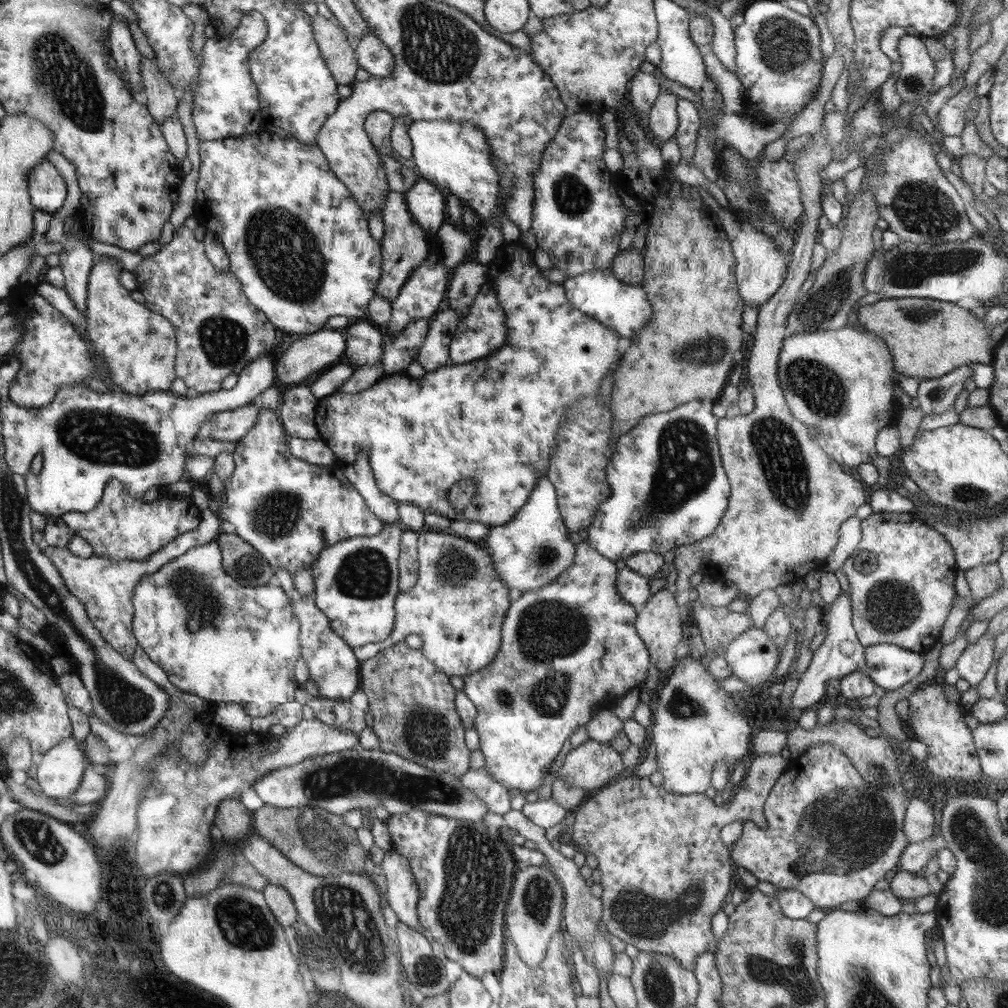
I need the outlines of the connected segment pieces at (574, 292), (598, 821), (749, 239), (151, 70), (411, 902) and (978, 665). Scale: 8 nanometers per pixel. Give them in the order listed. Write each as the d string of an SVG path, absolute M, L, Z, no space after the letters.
M595 268L578 276L567 278L562 284L570 304L580 312L594 317L606 328L617 332L622 338L634 338L651 320L653 310L642 284L631 285L614 276L610 268Z
M781 754L757 756L748 766L735 800L720 806L706 795L678 795L668 792L662 786L652 785L648 777L639 777L633 772L622 775L606 787L588 795L574 816L572 836L579 850L591 852L598 858L597 869L601 872L603 889L600 898L603 906L601 921L608 932L624 943L633 944L639 952L674 957L682 968L692 971L696 957L706 952L714 953L718 942L712 931L712 920L723 909L734 874L730 850L719 835L721 828L737 820L750 820L762 825L767 795L788 763L789 760Z
M698 187L698 193L702 197L702 201L714 212L718 217L719 223L722 225L724 232L727 234L728 240L733 248L733 255L736 259L734 274L737 278L737 287L739 295L742 297L746 306L761 306L782 286L787 275L787 265L784 263L784 254L787 252L780 250L779 246L774 244L773 238L768 238L761 233L748 220L739 219L729 210L722 206L708 193L703 187Z
M143 56L141 61L143 90L147 96L145 105L152 113L154 120L161 125L169 116L176 113L178 92L166 79L156 62Z
M394 850L386 851L380 864L386 875L386 893L388 905L396 913L399 922L418 928L425 937L433 941L427 930L419 924L417 904L420 900L420 890L416 884L409 860Z
M984 634L974 644L969 644L956 661L960 678L967 680L972 687L980 684L990 670L995 655L995 638Z

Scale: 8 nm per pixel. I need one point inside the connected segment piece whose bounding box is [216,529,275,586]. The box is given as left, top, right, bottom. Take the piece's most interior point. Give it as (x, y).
(243, 562)

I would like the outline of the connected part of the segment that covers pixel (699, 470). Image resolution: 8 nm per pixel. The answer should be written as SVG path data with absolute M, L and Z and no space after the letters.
M710 400L692 401L678 408L671 409L669 412L650 413L642 417L636 428L618 436L614 446L614 455L610 459L610 464L606 467L606 481L608 482L610 495L598 507L594 515L592 524L588 528L587 543L596 550L601 556L614 563L624 563L626 558L642 552L654 552L664 555L666 552L676 549L682 545L692 545L696 540L705 539L714 534L720 524L721 518L727 509L730 496L730 484L721 461L721 455L717 444L717 426L719 419L712 413L714 402Z

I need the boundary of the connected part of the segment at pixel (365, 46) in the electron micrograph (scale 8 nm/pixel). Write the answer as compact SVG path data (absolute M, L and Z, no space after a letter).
M371 30L359 39L356 48L361 68L370 73L371 77L384 78L390 76L396 67L393 52L390 52L380 37Z

